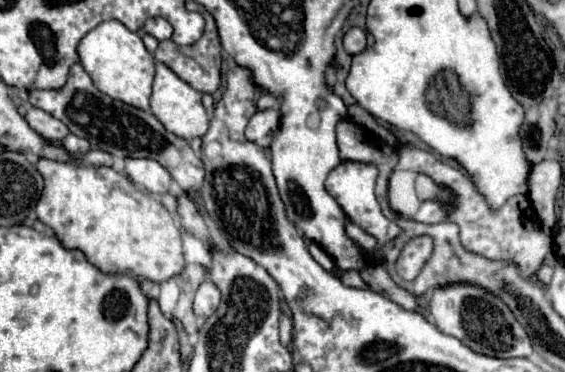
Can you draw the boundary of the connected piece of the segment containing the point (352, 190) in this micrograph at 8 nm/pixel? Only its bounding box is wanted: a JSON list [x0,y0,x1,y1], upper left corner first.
[325,162,401,246]

